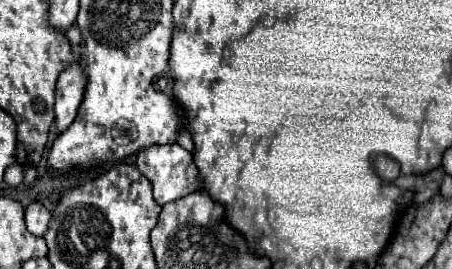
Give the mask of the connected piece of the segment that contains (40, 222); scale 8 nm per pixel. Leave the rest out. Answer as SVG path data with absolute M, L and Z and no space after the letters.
M32 201L26 207L26 227L32 235L44 235L48 221L50 221L50 211L40 203L40 201Z

